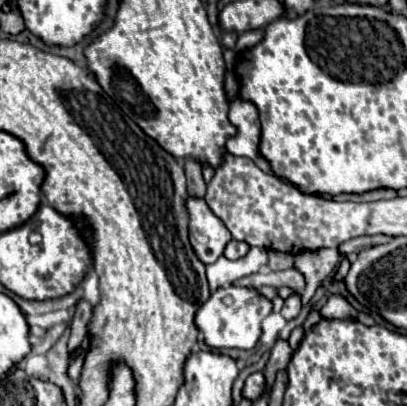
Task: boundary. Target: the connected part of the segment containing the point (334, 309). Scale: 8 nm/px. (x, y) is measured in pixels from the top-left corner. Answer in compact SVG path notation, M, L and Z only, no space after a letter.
M335 293L335 295L331 295L329 297L329 301L325 303L325 307L319 311L323 317L327 317L327 319L347 319L347 317L351 317L351 319L355 319L357 317L357 311L349 305L349 301L343 297L343 295L339 295L339 293Z

